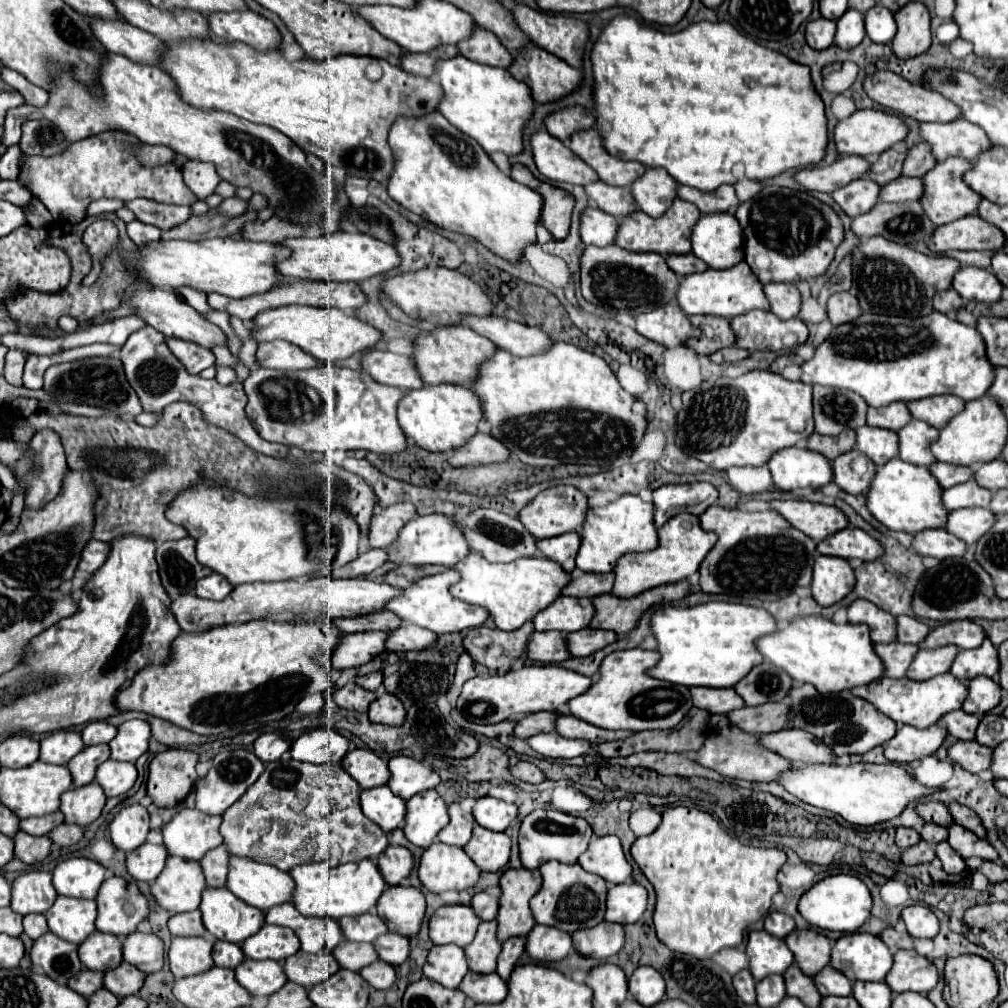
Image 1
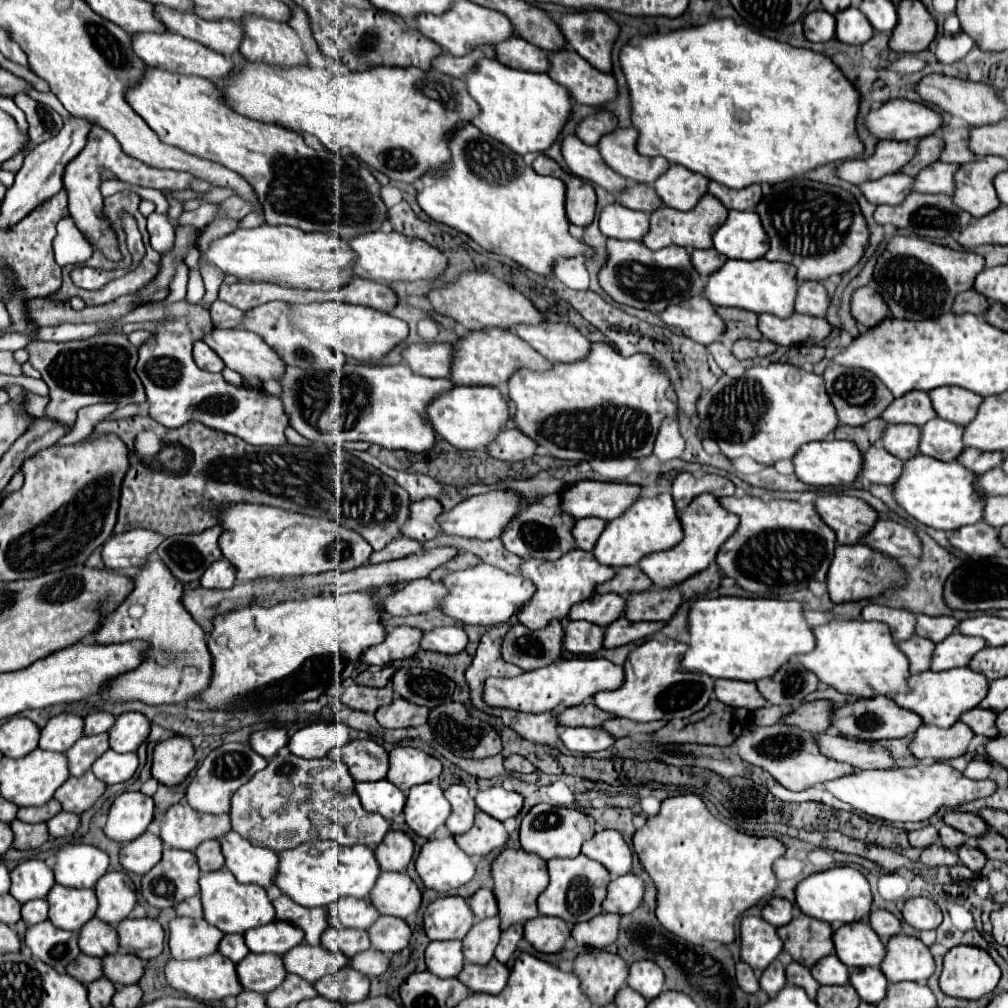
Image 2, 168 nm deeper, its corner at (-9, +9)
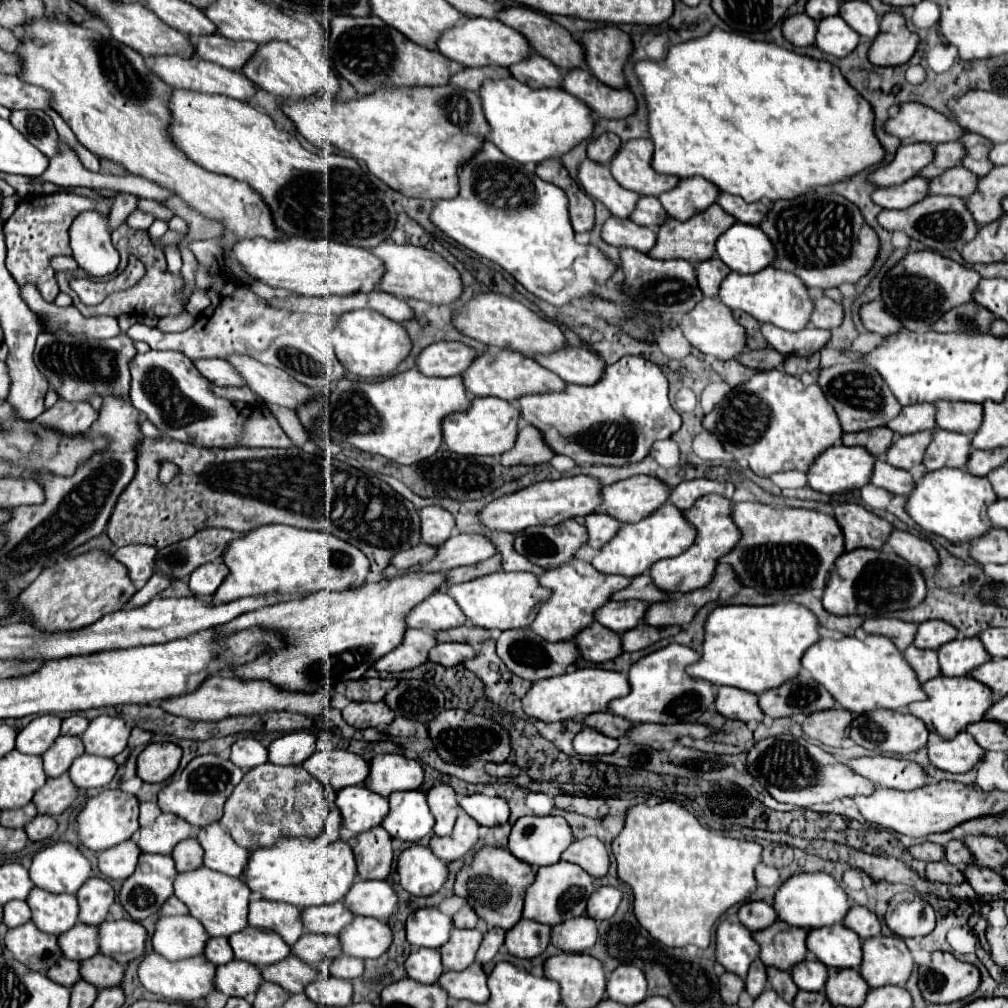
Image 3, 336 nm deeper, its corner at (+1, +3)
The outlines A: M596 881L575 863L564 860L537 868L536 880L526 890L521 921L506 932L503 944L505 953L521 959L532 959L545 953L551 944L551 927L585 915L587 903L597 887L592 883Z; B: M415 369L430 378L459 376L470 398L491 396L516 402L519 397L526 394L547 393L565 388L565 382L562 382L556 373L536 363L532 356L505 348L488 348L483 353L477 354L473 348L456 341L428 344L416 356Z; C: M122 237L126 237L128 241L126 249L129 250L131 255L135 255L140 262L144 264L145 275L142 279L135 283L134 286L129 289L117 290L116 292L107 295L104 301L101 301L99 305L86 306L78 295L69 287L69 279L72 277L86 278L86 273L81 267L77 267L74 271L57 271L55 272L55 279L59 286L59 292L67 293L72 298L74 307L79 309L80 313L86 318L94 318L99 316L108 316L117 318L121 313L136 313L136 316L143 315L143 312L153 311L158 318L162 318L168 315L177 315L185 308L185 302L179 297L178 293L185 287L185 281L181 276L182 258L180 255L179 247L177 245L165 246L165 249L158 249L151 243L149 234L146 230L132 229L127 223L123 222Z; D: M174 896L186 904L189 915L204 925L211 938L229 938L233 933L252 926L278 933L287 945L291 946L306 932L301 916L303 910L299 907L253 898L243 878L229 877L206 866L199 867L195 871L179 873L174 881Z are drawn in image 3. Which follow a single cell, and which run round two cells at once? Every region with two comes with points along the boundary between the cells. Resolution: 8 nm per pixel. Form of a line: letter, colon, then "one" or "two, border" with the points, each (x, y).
A: two, border (522, 918), (530, 918), (545, 923), (550, 927)
B: two, border (477, 354), (467, 365), (459, 375)
C: two, border (163, 250), (166, 267), (174, 275), (180, 276)
D: two, border (253, 898), (248, 904), (247, 923), (249, 925)

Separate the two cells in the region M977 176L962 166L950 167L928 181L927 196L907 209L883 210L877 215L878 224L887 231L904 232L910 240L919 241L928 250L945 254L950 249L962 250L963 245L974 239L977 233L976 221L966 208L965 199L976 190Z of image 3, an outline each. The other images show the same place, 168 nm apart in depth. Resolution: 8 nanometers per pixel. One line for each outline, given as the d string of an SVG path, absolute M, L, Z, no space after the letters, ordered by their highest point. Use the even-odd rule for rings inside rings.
M962 166L950 167L928 181L931 195L954 196L966 199L976 190L977 176Z
M928 194L907 209L880 211L877 220L887 231L902 231L910 240L919 241L928 250L943 255L950 249L960 252L967 241L974 239L979 228L971 218L964 199L945 195Z

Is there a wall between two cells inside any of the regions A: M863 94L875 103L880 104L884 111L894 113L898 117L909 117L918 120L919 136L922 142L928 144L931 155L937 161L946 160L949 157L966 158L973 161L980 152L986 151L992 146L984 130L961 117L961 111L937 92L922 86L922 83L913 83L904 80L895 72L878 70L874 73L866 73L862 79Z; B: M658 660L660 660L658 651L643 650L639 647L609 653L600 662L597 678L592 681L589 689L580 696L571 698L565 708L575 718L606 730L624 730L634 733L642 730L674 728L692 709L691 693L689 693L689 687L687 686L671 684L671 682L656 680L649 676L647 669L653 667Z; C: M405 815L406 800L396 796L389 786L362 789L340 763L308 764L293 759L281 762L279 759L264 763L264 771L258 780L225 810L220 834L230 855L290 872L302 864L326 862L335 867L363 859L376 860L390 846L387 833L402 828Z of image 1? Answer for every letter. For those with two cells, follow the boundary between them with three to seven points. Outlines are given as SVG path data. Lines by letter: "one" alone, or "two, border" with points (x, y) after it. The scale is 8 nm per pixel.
A: two, border (959, 118), (952, 119), (949, 122), (922, 121), (920, 123)
B: one
C: two, border (362, 789), (359, 796), (360, 808), (386, 833)

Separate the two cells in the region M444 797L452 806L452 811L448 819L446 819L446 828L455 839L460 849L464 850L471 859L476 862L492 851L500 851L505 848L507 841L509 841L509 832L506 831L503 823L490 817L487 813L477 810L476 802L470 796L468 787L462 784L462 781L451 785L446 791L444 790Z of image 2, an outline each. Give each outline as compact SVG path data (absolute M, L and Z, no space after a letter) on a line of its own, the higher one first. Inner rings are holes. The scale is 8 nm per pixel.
M460 781L443 792L444 797L452 806L452 811L445 824L450 835L461 835L469 831L474 824L477 807L474 799L468 794L468 787L465 787Z
M476 810L471 829L461 835L453 835L453 838L458 847L477 862L492 851L498 852L505 848L509 841L509 832L502 824L487 813Z

